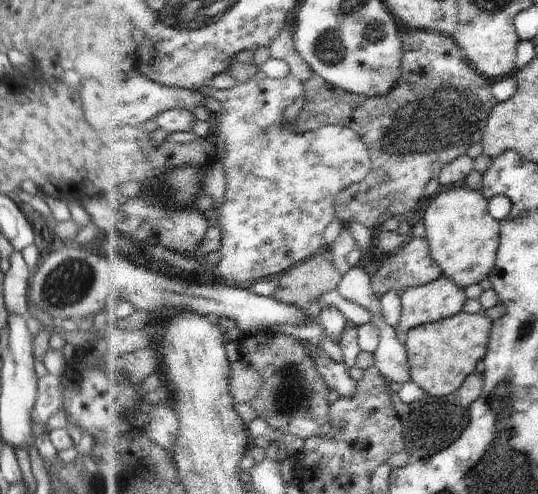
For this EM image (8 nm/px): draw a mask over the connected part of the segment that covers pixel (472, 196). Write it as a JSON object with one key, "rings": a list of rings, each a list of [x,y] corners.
{"rings":[[[468,187],[454,188],[433,198],[425,211],[426,237],[430,240],[432,255],[444,269],[444,276],[453,279],[462,289],[482,283],[486,277],[490,278],[493,269],[497,267],[501,251],[502,222],[490,213],[490,203],[490,197],[483,191],[474,191]]]}

